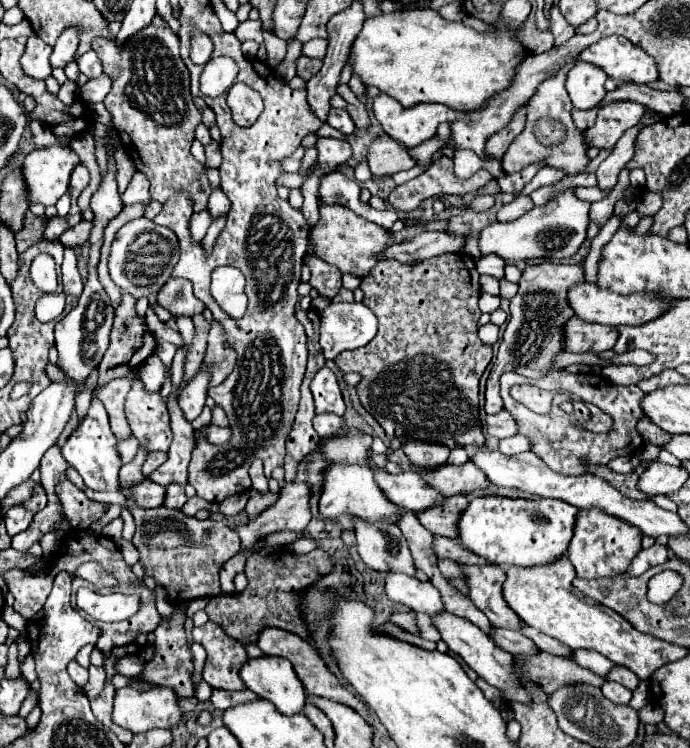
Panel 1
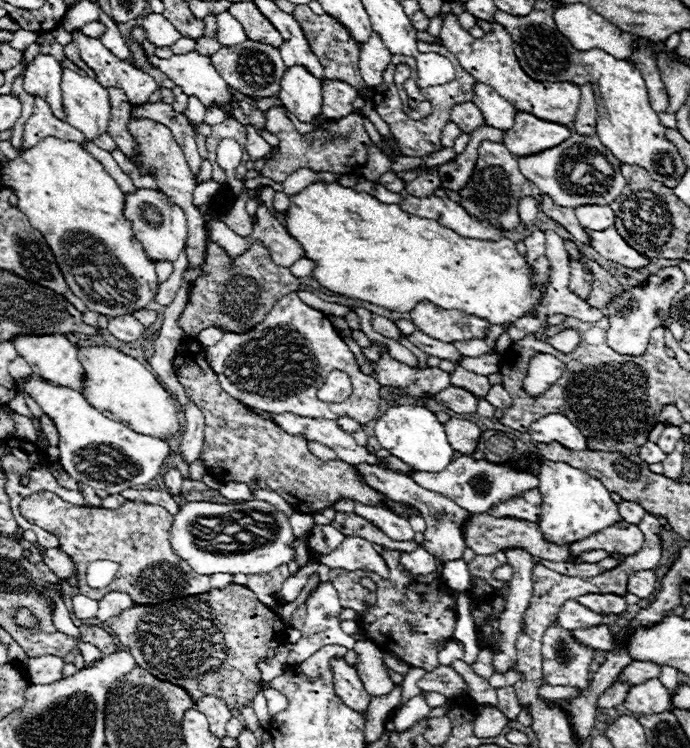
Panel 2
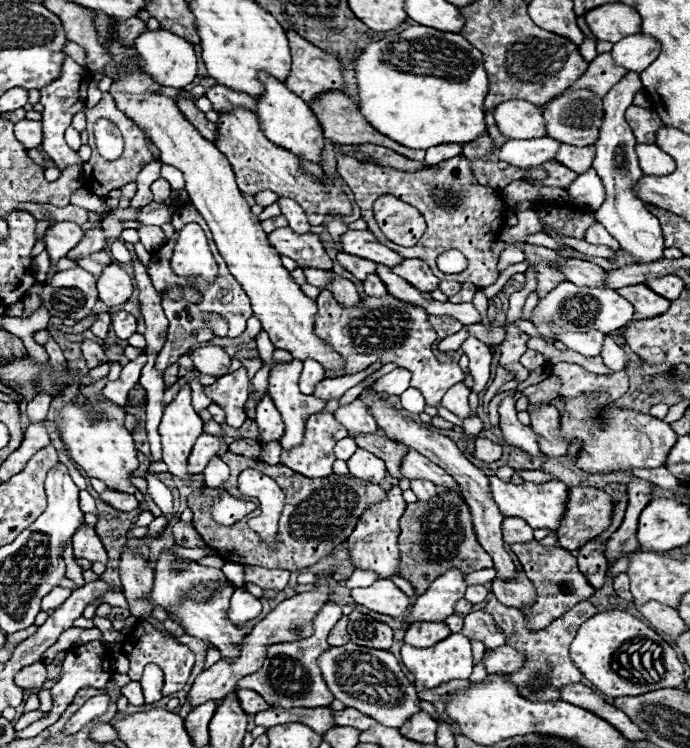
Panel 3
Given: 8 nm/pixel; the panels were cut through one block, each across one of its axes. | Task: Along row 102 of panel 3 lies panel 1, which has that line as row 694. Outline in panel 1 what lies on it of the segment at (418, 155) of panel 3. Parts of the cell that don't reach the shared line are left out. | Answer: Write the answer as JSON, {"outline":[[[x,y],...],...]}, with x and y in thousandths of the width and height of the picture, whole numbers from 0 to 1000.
{"outline":[[[386,840],[386,842],[377,848],[377,853],[374,853],[374,864],[377,864],[377,869],[380,869],[386,877],[409,877],[409,880],[417,880],[417,882],[423,885],[423,890],[426,890],[426,896],[429,896],[429,901],[432,901],[432,906],[435,906],[435,912],[441,914],[441,920],[443,920],[446,928],[452,928],[452,930],[467,930],[467,933],[478,933],[478,936],[484,936],[484,939],[501,941],[501,944],[513,947],[522,957],[528,957],[528,960],[533,963],[533,968],[539,968],[539,960],[536,960],[533,952],[530,952],[530,941],[525,941],[513,925],[507,925],[504,920],[499,920],[499,917],[493,914],[493,909],[475,896],[472,885],[461,877],[461,872],[458,872],[446,858],[441,858],[435,850],[420,848],[420,845],[412,845],[412,842],[403,842],[403,840]]]}

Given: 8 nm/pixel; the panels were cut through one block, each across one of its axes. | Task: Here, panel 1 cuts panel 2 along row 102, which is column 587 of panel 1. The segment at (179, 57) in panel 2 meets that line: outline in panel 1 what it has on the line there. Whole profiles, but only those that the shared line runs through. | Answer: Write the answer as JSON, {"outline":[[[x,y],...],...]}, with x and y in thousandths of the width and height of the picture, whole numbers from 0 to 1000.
{"outline":[[[820,254],[800,265],[788,275],[774,275],[765,286],[745,297],[716,297],[704,302],[696,310],[696,340],[719,340],[725,342],[733,353],[748,353],[754,348],[777,348],[777,345],[794,345],[800,350],[814,350],[829,345],[843,324],[849,321],[849,305],[852,305],[852,281],[855,270],[838,267],[829,254]]]}

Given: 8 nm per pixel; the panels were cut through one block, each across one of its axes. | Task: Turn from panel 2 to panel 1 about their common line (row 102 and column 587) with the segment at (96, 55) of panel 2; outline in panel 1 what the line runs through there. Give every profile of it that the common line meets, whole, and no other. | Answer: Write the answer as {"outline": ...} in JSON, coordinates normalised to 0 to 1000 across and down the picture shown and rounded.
{"outline":[[[887,136],[878,139],[878,144],[872,142],[867,147],[864,166],[846,176],[849,193],[855,198],[864,195],[870,201],[887,198],[910,171],[928,163],[933,150],[936,144],[922,136]]]}

